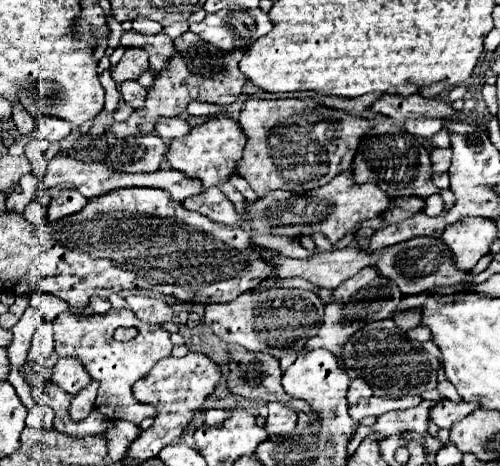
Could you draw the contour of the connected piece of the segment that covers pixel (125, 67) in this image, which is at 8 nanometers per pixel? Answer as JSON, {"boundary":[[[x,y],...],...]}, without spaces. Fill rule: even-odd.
{"boundary":[[[127,48],[121,62],[111,68],[111,76],[115,82],[125,82],[125,80],[137,80],[139,74],[149,66],[147,62],[147,52],[141,48]]]}

